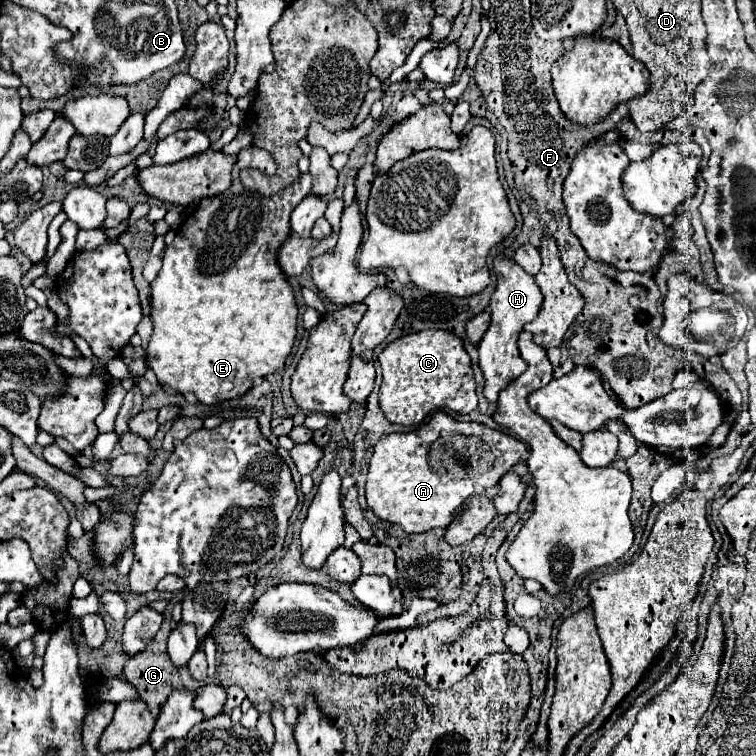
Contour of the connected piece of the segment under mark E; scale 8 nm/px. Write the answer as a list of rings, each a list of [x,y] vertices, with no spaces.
[[[248,146],[244,150],[240,150],[238,154],[238,162],[234,166],[234,182],[232,186],[224,192],[224,200],[222,194],[218,194],[218,198],[204,198],[200,200],[196,212],[176,230],[176,238],[170,246],[166,246],[164,250],[164,264],[158,272],[158,278],[150,284],[152,286],[152,322],[154,322],[154,332],[152,332],[152,340],[148,344],[148,368],[154,370],[156,378],[160,384],[166,384],[170,388],[176,388],[180,394],[184,392],[192,392],[200,402],[204,404],[216,404],[218,400],[232,400],[238,398],[242,394],[246,394],[248,388],[252,388],[252,384],[258,378],[264,378],[268,374],[274,374],[276,370],[280,370],[294,346],[294,338],[296,338],[296,322],[298,322],[298,304],[296,304],[296,296],[294,290],[286,278],[286,274],[280,270],[278,264],[278,250],[282,246],[282,242],[286,242],[286,238],[290,236],[290,214],[292,210],[298,206],[298,202],[302,202],[308,192],[312,192],[312,176],[310,174],[300,174],[300,178],[296,182],[292,182],[290,186],[284,188],[284,192],[274,194],[274,196],[262,196],[258,192],[250,192],[240,184],[240,170],[242,168],[258,168],[262,172],[274,172],[274,158],[270,156],[268,150],[256,148],[256,146]]]

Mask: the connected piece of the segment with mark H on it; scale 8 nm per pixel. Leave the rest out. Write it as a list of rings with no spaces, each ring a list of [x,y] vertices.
[[[496,258],[494,260],[494,274],[498,278],[498,284],[496,284],[496,290],[492,292],[492,298],[490,298],[492,322],[478,344],[478,360],[480,360],[478,366],[480,366],[484,380],[486,380],[484,396],[488,398],[488,402],[492,402],[496,406],[498,392],[502,388],[506,388],[514,378],[518,378],[528,366],[526,360],[520,356],[516,342],[518,342],[518,336],[520,336],[524,324],[530,322],[532,318],[536,318],[536,314],[540,310],[542,294],[534,282],[534,276],[526,274],[510,258]]]

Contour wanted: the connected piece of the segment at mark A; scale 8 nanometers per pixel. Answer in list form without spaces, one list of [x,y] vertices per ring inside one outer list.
[[[434,412],[430,422],[402,434],[382,436],[374,444],[374,454],[368,466],[368,482],[366,482],[366,500],[370,510],[392,524],[402,526],[408,534],[412,532],[428,532],[432,528],[446,528],[456,514],[456,508],[468,500],[470,496],[482,494],[488,488],[494,488],[500,478],[520,460],[528,458],[528,448],[522,440],[502,432],[492,430],[484,424],[476,422],[456,422],[444,412]]]

